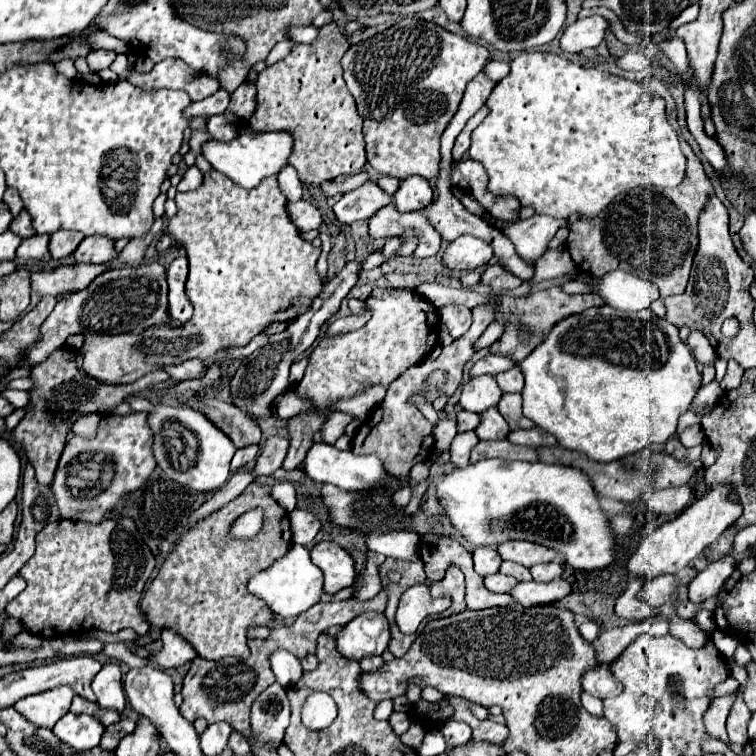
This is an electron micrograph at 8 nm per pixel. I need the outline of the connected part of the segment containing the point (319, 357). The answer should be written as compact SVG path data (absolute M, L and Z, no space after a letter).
M374 288L366 298L366 308L372 312L372 318L360 330L320 340L320 344L312 350L304 378L292 388L296 396L310 400L314 410L302 412L288 420L286 430L290 436L290 448L282 464L284 470L292 470L302 464L314 434L318 434L324 420L334 414L334 402L350 398L376 384L388 386L400 374L404 374L404 370L426 360L432 348L438 344L440 314L432 302L422 298L416 290Z

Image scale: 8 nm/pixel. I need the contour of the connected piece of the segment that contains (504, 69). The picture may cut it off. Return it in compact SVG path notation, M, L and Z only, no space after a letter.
M490 60L484 72L489 79L497 83L509 74L510 66L508 62Z

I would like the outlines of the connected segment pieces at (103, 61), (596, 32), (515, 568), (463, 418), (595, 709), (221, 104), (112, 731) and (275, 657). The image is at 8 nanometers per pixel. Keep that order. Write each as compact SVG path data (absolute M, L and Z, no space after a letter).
M92 50L86 56L86 60L88 60L88 66L90 66L92 72L100 72L100 70L106 70L114 62L116 56L118 54L112 52L112 50Z
M592 16L584 20L576 20L568 26L560 38L560 48L564 52L582 52L586 48L594 48L604 40L608 30L608 20L602 16Z
M502 562L500 572L502 574L510 574L510 576L514 576L518 580L532 580L530 570L524 568L524 566L520 566L520 564L516 564L516 562Z
M460 410L460 412L458 412L458 432L476 430L478 424L480 424L480 416L478 416L478 414L466 412L466 410Z
M582 692L582 706L592 714L592 716L604 716L604 702L600 698L594 698L586 692Z
M220 88L216 94L212 94L212 96L208 96L208 98L204 98L204 100L200 100L200 102L192 102L190 106L188 106L188 110L186 110L186 116L194 116L194 114L224 114L224 110L228 108L228 104L230 104L230 92L228 90L224 90L224 88Z
M120 720L118 724L112 724L104 730L102 740L100 740L100 748L102 750L114 750L120 742L122 736L126 736L128 732L134 730L134 722L132 720Z
M276 650L270 658L270 664L272 664L272 672L276 676L276 682L286 688L292 686L292 682L298 682L304 674L300 660L286 650Z

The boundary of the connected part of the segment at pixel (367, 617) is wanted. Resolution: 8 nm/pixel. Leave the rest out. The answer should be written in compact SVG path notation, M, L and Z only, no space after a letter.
M364 612L344 626L336 636L338 650L350 660L362 660L366 656L382 654L388 648L388 620L384 614Z

